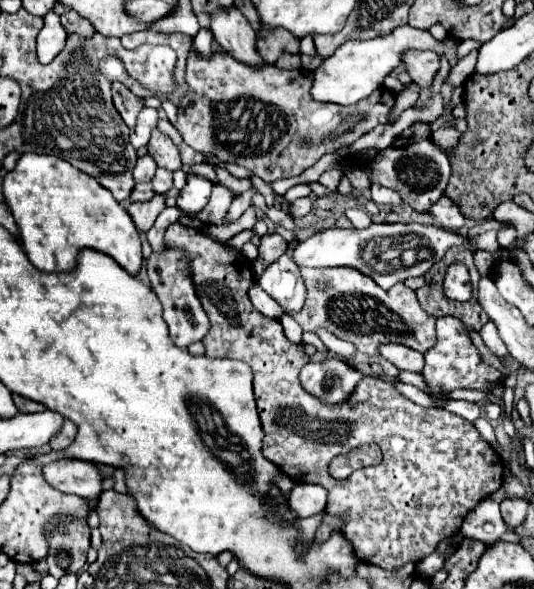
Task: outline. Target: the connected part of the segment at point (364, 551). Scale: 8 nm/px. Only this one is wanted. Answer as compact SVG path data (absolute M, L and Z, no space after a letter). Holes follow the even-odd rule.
M172 223L166 229L164 243L168 249L178 249L190 259L188 271L196 287L196 295L210 319L210 331L206 339L202 339L206 355L244 361L254 373L254 395L264 429L262 455L278 465L278 469L294 483L318 483L328 489L326 513L342 521L342 535L352 543L360 561L378 565L382 569L398 569L406 563L422 561L426 555L434 553L442 539L454 535L460 529L468 511L472 511L484 497L502 485L502 459L498 455L492 457L490 447L486 447L486 441L478 435L474 423L462 419L456 413L446 409L420 407L402 397L390 383L378 377L364 377L356 385L350 399L344 403L324 403L316 395L304 391L298 373L310 359L302 343L296 345L284 337L280 321L266 319L250 303L248 287L254 283L250 261L240 251L228 249L222 243L208 239L202 231L182 227L180 223ZM366 443L376 443L382 447L382 463L378 467L356 469L346 479L334 479L328 471L330 461Z

